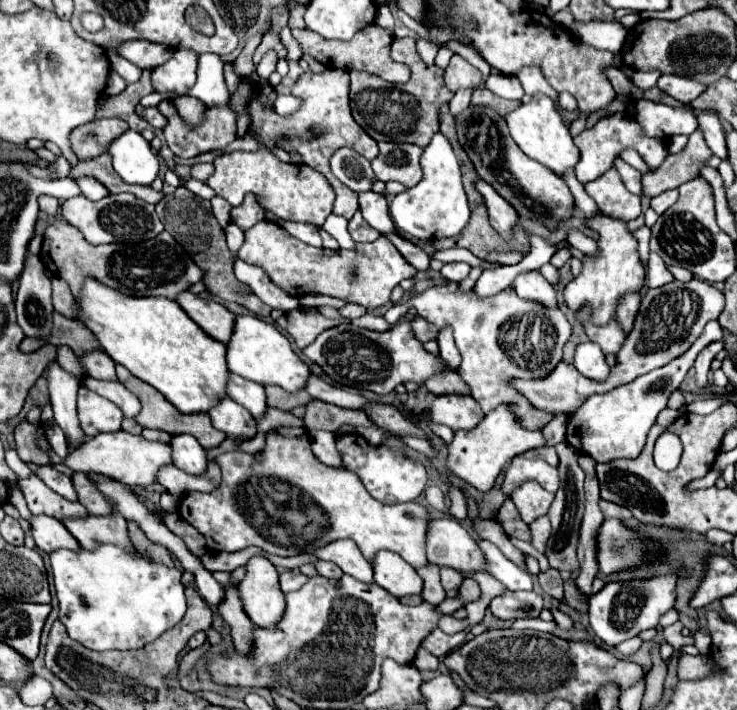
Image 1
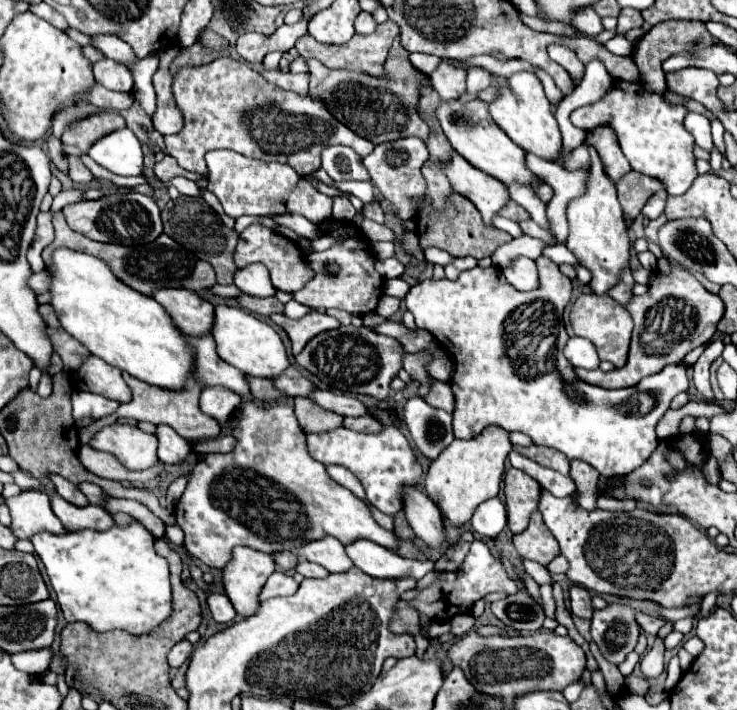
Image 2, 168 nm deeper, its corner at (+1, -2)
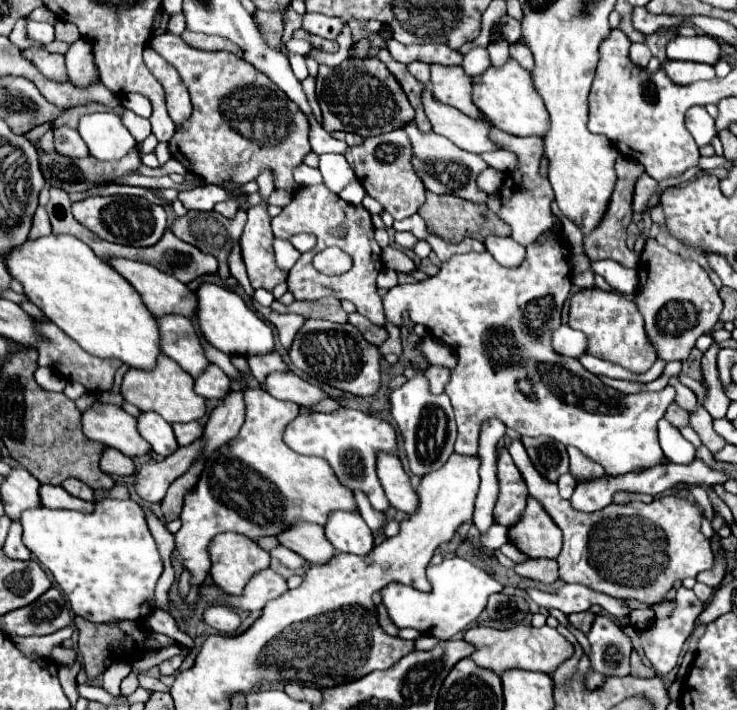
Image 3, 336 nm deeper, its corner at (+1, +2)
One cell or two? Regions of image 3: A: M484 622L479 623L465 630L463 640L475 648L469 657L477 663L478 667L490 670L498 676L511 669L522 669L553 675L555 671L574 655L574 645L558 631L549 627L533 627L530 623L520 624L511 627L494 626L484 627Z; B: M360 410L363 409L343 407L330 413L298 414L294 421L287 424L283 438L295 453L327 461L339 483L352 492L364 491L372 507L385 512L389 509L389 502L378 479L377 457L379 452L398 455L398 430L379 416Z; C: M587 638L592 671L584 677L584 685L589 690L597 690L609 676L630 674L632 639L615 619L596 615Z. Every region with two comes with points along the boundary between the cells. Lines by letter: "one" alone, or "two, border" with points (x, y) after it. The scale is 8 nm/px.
A: one
B: one
C: one

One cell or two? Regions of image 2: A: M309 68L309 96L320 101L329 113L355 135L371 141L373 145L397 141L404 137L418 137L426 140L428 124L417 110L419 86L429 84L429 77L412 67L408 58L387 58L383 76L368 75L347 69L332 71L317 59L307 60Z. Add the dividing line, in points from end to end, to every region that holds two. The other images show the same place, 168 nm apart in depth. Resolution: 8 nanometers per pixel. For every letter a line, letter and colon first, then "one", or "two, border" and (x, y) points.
A: one

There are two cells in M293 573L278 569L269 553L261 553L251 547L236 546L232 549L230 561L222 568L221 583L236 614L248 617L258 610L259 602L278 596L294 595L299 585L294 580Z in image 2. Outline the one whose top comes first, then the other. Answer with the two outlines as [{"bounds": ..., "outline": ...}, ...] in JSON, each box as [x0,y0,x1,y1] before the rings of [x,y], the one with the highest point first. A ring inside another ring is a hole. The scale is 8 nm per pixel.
[{"bounds":[221,546,278,617],"outline":[[[245,546],[232,549],[230,561],[222,568],[221,583],[236,614],[248,617],[258,610],[259,592],[275,569],[278,567],[269,553]]]},{"bounds":[259,569,299,602],"outline":[[[275,569],[264,584],[262,592],[259,592],[259,602],[278,596],[294,595],[298,591],[299,585],[294,580],[293,573]]]}]

